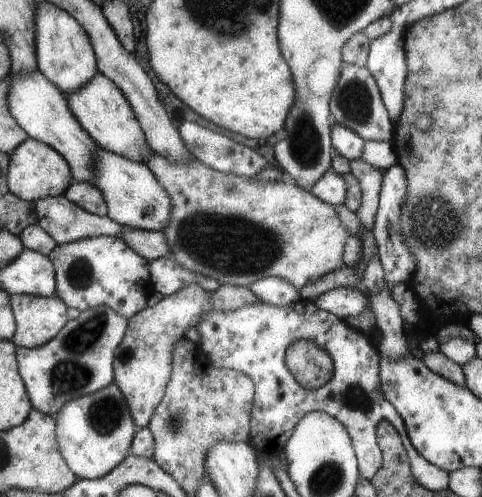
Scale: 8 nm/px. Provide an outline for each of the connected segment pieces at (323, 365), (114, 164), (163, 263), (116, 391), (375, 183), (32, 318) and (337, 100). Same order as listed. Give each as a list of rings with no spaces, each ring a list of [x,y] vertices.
[[[297,339],[287,348],[286,364],[306,389],[316,389],[332,378],[336,364],[318,342]]]
[[[104,149],[95,153],[95,186],[102,190],[110,210],[110,217],[122,226],[146,231],[162,231],[171,215],[171,198],[146,163],[132,161],[126,156]]]
[[[170,256],[159,257],[148,261],[151,272],[153,291],[160,294],[172,295],[188,285],[197,285],[202,289],[211,289],[210,279],[186,271],[181,268]]]
[[[112,384],[92,395],[72,400],[59,414],[59,440],[63,454],[79,479],[102,479],[113,472],[124,460],[128,459],[131,444],[138,434],[138,426],[131,416],[130,406],[123,389],[117,384]]]
[[[362,158],[350,162],[351,174],[360,182],[361,204],[356,212],[358,221],[364,227],[362,230],[372,231],[379,208],[383,172],[371,168]]]
[[[16,294],[12,305],[18,322],[13,342],[18,347],[37,348],[56,339],[70,321],[70,307],[60,296]]]
[[[344,64],[339,83],[332,92],[331,119],[355,131],[365,142],[392,142],[395,137],[395,126],[383,102],[382,90],[367,67]]]

